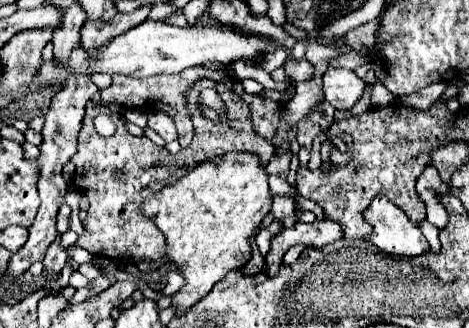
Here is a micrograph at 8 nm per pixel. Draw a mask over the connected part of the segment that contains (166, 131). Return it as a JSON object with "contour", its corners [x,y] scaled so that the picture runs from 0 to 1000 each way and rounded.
{"contour":[[[324,338],[316,351],[316,381],[354,430],[371,430],[380,412],[375,412],[375,387],[371,387],[371,369],[367,357],[358,357],[350,338]]]}

